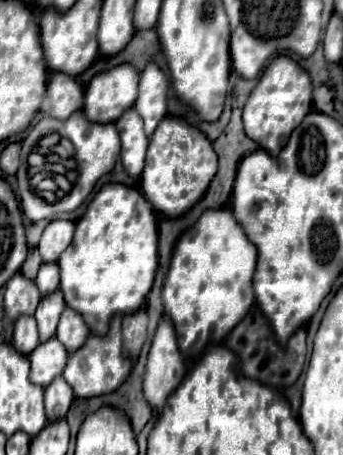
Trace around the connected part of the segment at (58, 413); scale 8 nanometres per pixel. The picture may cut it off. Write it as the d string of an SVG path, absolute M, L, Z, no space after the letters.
M55 379L47 389L45 389L45 411L51 423L63 419L73 403L73 391L69 391L69 385L65 379Z

